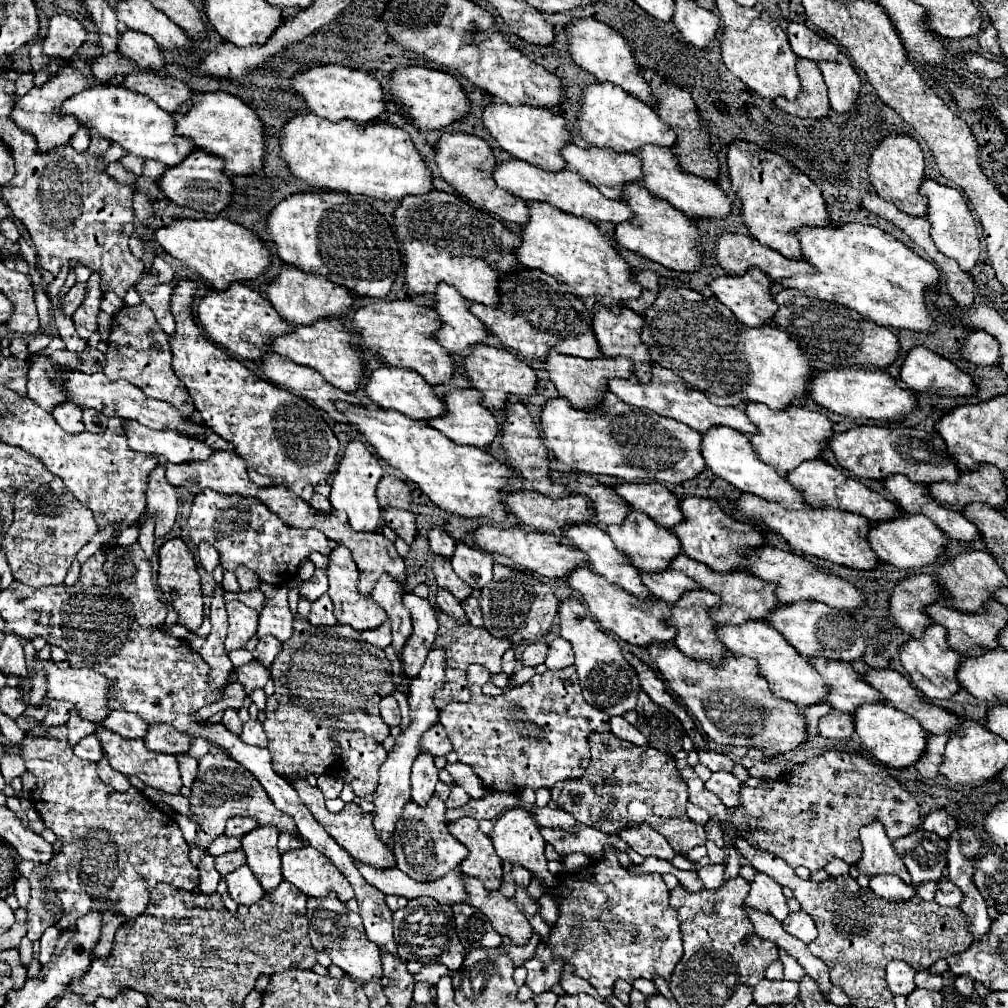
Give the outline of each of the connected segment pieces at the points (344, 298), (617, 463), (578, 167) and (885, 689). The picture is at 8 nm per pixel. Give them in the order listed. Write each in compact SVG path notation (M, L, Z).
M284 266L276 278L260 282L260 294L290 324L312 324L324 316L340 316L352 306L352 294L344 286L336 286L322 276L306 274L294 266Z
M606 392L598 406L600 408L576 410L562 398L550 398L540 406L540 426L546 446L560 464L584 474L608 474L638 484L678 484L704 470L700 432L646 408L634 408L612 392Z
M566 144L560 154L562 154L568 168L572 168L582 178L586 178L590 184L594 184L606 198L618 200L622 196L624 184L636 182L642 176L640 158L630 152L624 154L624 152L610 152L608 148L580 148L576 144Z
M872 668L864 672L862 678L884 696L886 704L916 718L926 732L932 732L932 734L958 732L958 726L960 726L958 716L918 696L916 688L900 672L888 670L888 668Z

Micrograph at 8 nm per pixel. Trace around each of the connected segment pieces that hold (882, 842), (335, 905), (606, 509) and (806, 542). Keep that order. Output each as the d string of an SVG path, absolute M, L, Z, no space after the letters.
M870 822L860 828L860 840L864 844L864 854L858 862L860 874L896 874L906 884L912 884L902 858L894 852L892 840L886 836L886 830L878 822Z
M334 894L328 898L308 898L306 914L310 918L308 936L312 940L312 946L316 950L324 950L330 954L332 962L342 968L348 976L362 980L362 982L378 982L382 986L390 984L390 978L382 972L382 956L380 948L372 944L362 928L362 918L354 912L350 912Z
M579 475L578 481L588 485L586 492L589 492L587 496L594 512L596 512L596 522L600 522L600 524L622 524L622 520L630 508L611 487L602 485L594 477L587 475Z
M742 494L738 498L738 512L752 522L760 522L778 536L782 536L792 550L798 550L802 554L830 560L834 564L870 570L876 568L878 558L870 550L870 544L866 540L866 532L870 528L870 522L860 514L850 514L838 508L812 508L804 506L800 510L786 510L774 502L762 500L754 494Z

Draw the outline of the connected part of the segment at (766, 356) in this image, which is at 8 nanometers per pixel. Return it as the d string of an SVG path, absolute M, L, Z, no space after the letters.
M662 288L652 308L648 308L644 314L644 328L640 338L648 346L654 362L672 372L678 372L678 376L682 376L692 388L706 392L714 404L722 406L742 406L746 400L752 400L766 404L772 410L782 410L806 394L806 380L812 374L808 358L786 332L774 324L762 324L756 328L740 326L724 304L720 304L716 298L704 298L690 288L676 288L674 292Z

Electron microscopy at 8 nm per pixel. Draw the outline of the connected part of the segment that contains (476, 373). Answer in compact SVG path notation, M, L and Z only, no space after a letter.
M474 344L472 354L468 354L464 360L464 368L466 368L466 376L468 376L470 384L476 390L480 390L482 404L488 410L504 408L508 394L516 394L520 398L530 396L536 386L534 370L528 364L524 364L522 360L518 360L514 354L510 354L506 348L496 348L496 346L488 346L488 344Z

